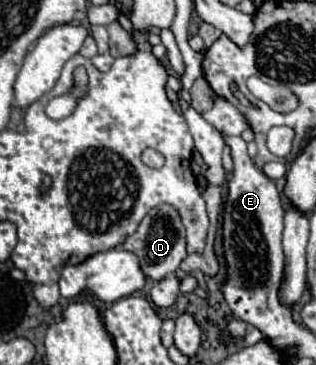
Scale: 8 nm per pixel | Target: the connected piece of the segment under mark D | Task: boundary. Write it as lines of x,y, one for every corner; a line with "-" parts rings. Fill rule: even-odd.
161,203
155,205
139,223
139,229
127,237
125,249
137,253
139,261
141,261
141,269
149,279
163,279
171,273
175,273
181,265
181,261
187,257
187,235
185,235
185,225
181,221
179,211
173,205

